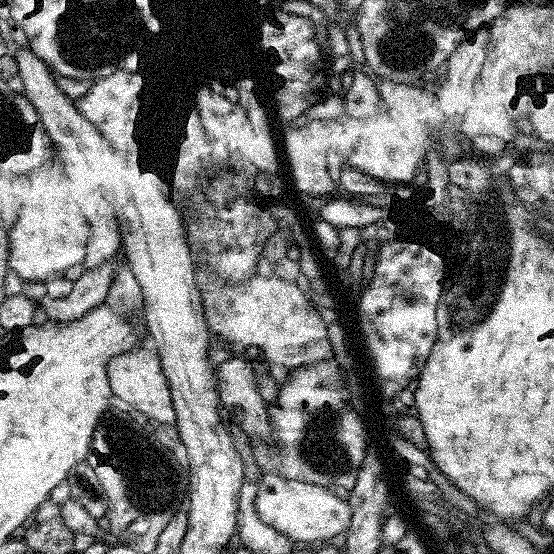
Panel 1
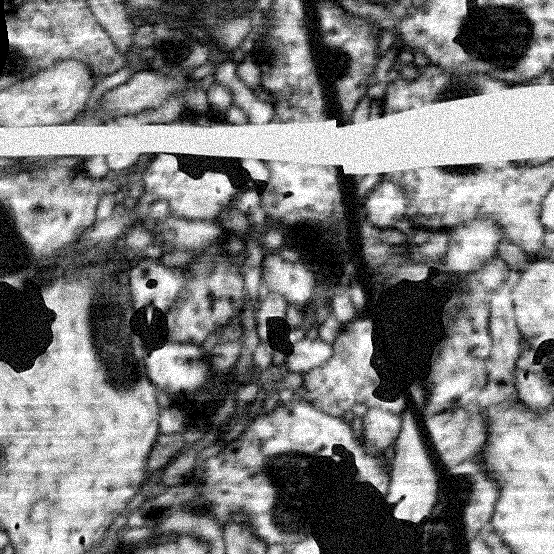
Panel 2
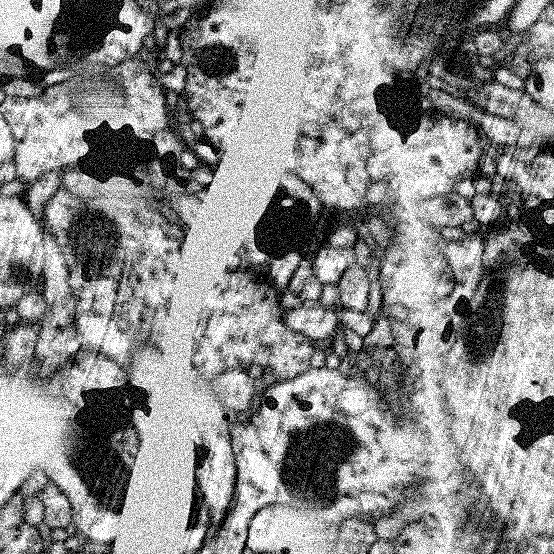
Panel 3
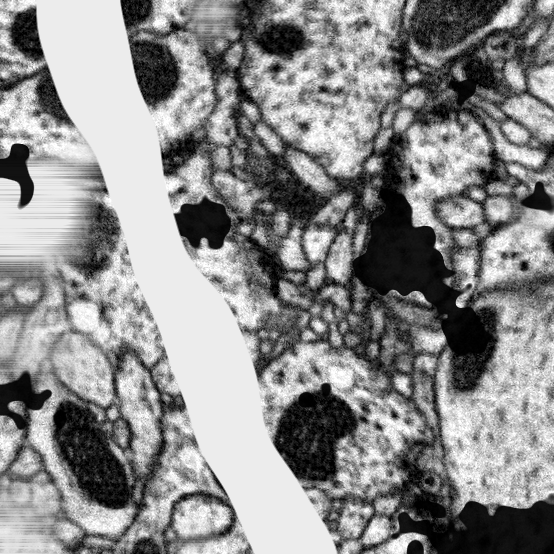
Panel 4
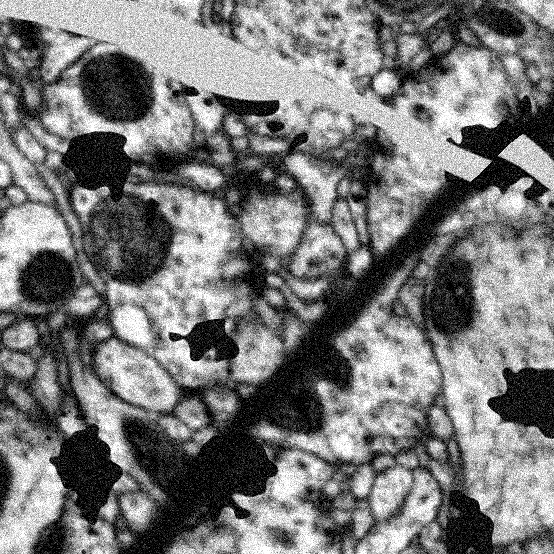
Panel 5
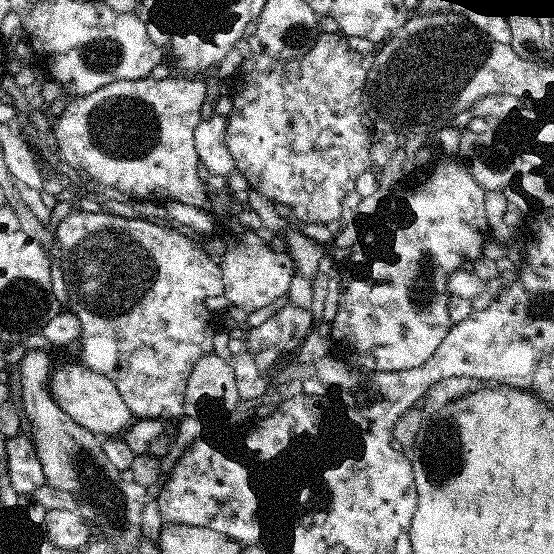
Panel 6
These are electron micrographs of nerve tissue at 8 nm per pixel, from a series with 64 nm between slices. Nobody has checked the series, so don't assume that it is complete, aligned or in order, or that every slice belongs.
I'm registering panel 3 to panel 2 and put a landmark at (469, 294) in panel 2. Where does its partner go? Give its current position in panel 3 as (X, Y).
(84, 236)

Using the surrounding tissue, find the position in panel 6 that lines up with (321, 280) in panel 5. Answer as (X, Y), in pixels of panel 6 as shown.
(284, 344)

